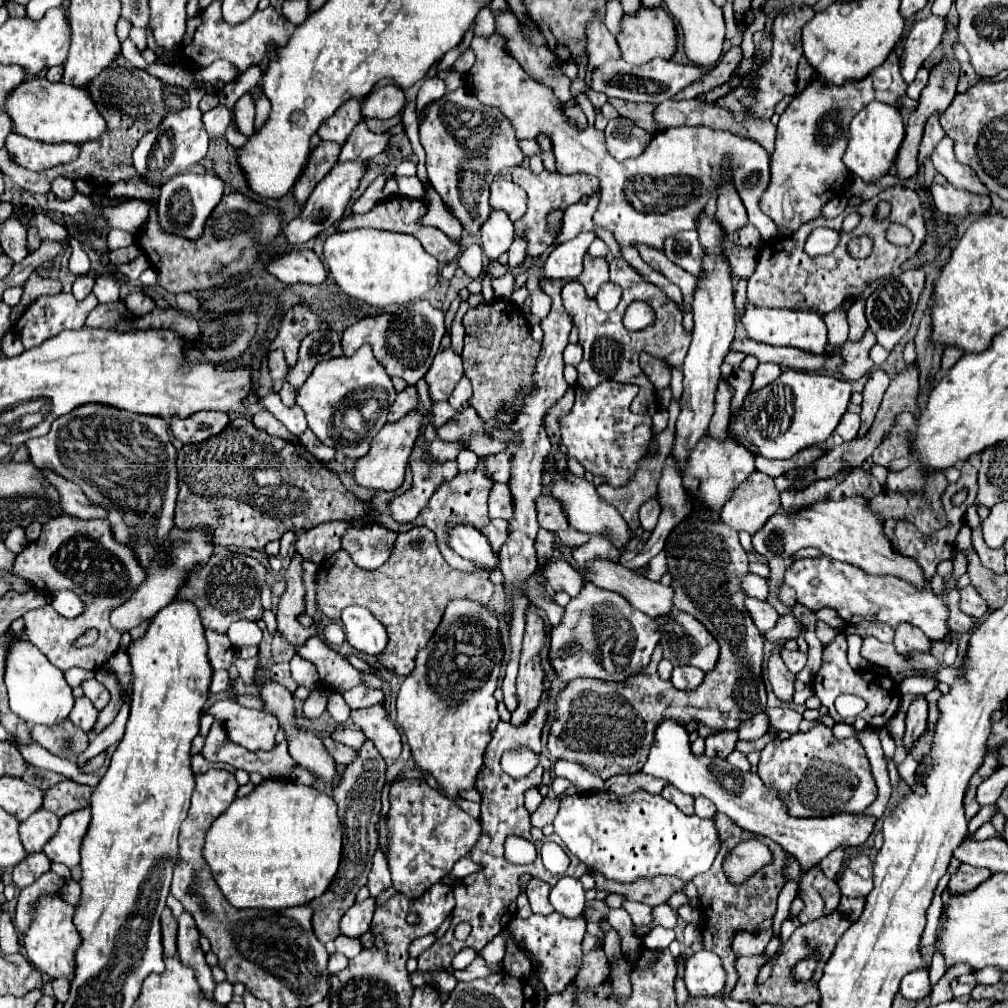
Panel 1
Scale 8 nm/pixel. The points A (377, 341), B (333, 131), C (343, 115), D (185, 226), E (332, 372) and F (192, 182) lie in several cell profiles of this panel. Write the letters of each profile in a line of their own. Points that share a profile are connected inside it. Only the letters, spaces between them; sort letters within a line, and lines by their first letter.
A
B C
D F
E

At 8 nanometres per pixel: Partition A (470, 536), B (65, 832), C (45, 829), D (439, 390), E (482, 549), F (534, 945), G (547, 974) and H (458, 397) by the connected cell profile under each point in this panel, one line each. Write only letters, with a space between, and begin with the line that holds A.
A E
B
C
D
F G
H

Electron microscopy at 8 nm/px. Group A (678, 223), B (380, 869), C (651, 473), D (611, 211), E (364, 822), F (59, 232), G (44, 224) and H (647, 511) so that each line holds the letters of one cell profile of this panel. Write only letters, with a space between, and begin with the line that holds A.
A D
B
C
E
F G
H

